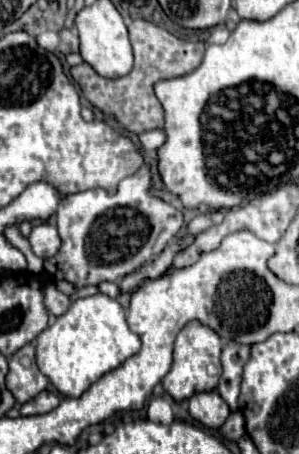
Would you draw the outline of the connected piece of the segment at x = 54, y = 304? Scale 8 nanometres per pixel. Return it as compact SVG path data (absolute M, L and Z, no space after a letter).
M50 282L46 286L46 290L44 290L44 304L46 304L46 308L48 308L50 314L62 316L68 310L68 306L72 304L72 300L64 292L60 292L54 282Z

